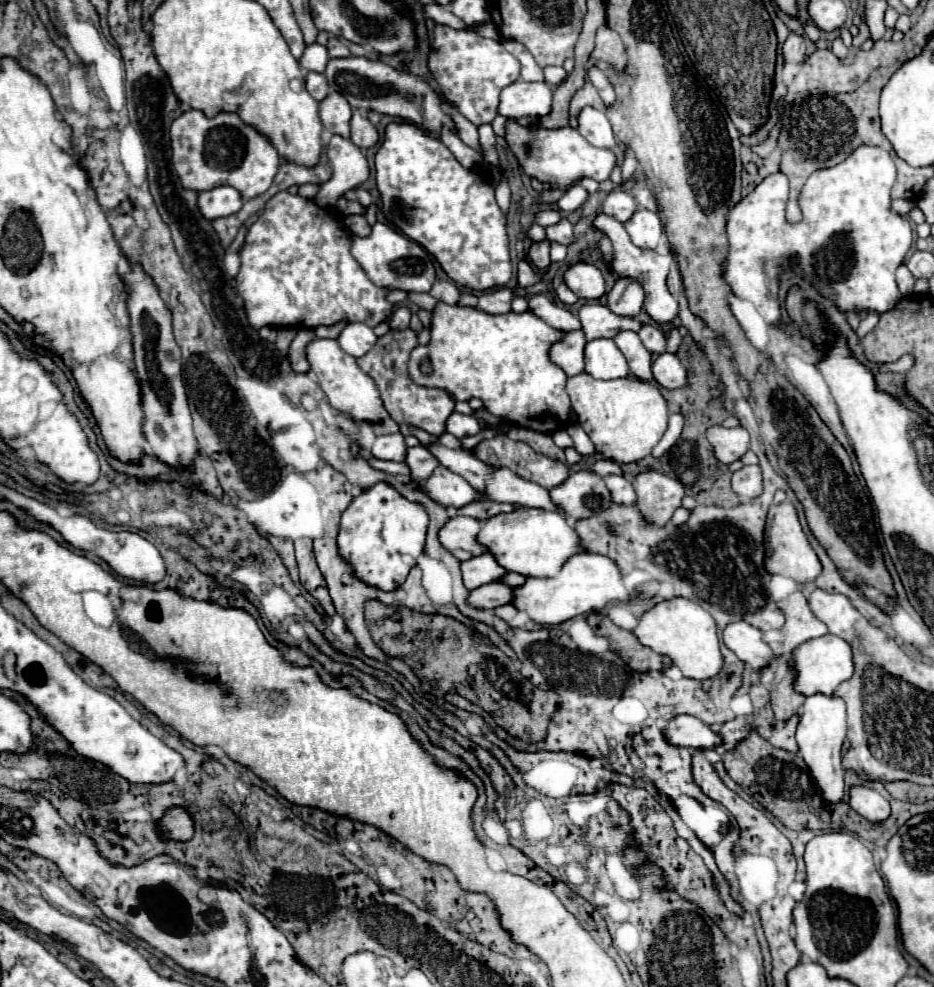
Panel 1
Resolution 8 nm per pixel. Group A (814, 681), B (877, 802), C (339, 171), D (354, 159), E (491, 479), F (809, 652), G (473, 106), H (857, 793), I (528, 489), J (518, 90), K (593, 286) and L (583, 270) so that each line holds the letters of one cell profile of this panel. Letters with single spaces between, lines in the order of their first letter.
A F
B H
C D
E I
G
J
K L

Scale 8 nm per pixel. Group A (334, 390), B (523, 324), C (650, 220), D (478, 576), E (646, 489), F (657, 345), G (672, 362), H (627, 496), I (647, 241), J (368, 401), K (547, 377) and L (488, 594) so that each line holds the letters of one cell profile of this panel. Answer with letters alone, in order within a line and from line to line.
A J
B K
C I
D
E
F
G
H
L

